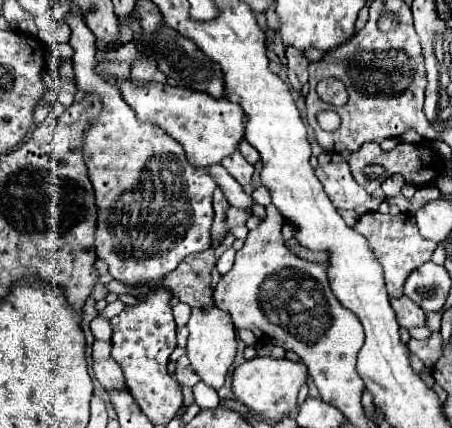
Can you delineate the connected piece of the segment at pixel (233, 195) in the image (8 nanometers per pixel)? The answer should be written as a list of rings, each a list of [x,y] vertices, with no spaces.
[[[214,164],[214,166],[208,166],[206,168],[208,170],[208,174],[214,178],[214,182],[222,188],[222,192],[224,192],[224,196],[226,196],[226,200],[232,204],[232,206],[236,206],[236,208],[244,208],[244,210],[250,210],[250,206],[252,206],[252,198],[250,196],[246,196],[244,194],[244,190],[242,190],[242,186],[224,170],[224,166],[220,166],[220,164]]]

